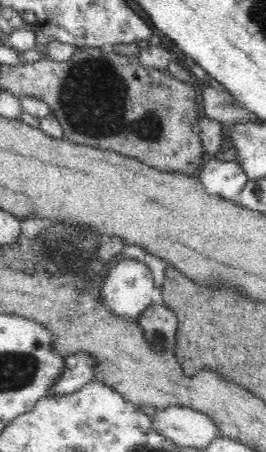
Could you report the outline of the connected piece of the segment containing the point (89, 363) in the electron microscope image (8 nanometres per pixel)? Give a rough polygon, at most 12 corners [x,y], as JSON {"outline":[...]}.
{"outline":[[65,356],[51,394],[67,395],[95,381],[95,358]]}

